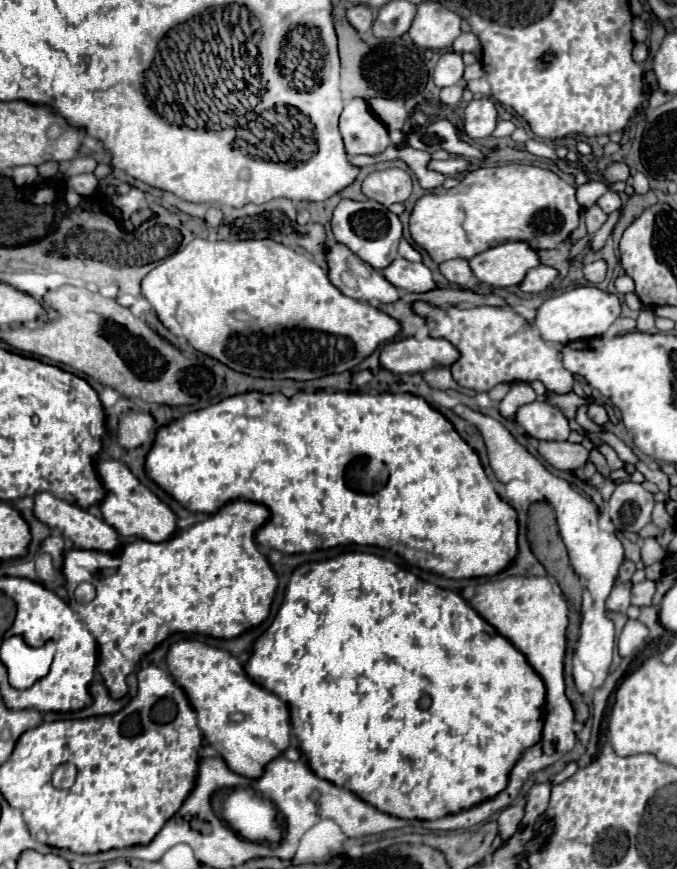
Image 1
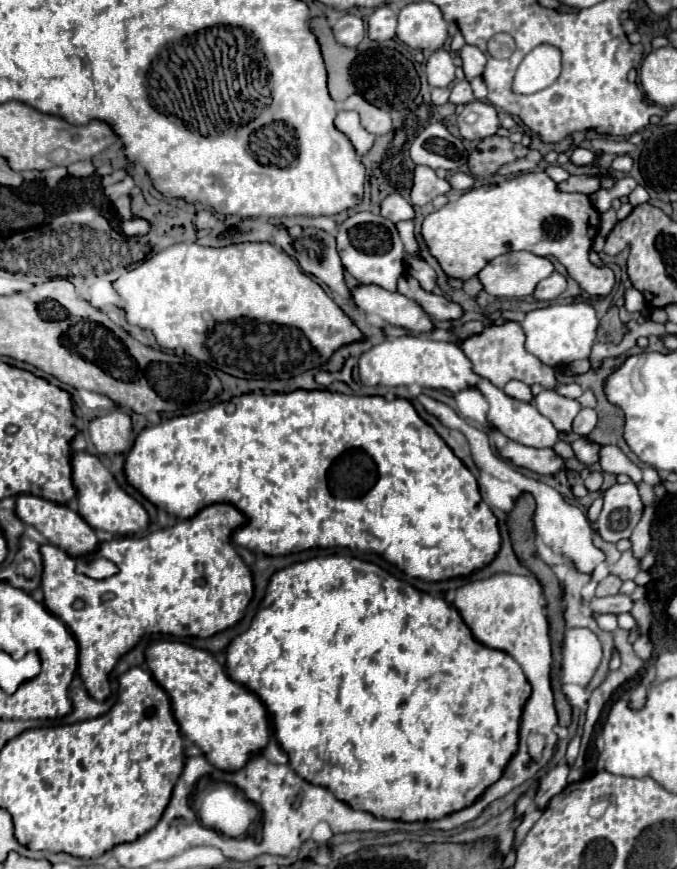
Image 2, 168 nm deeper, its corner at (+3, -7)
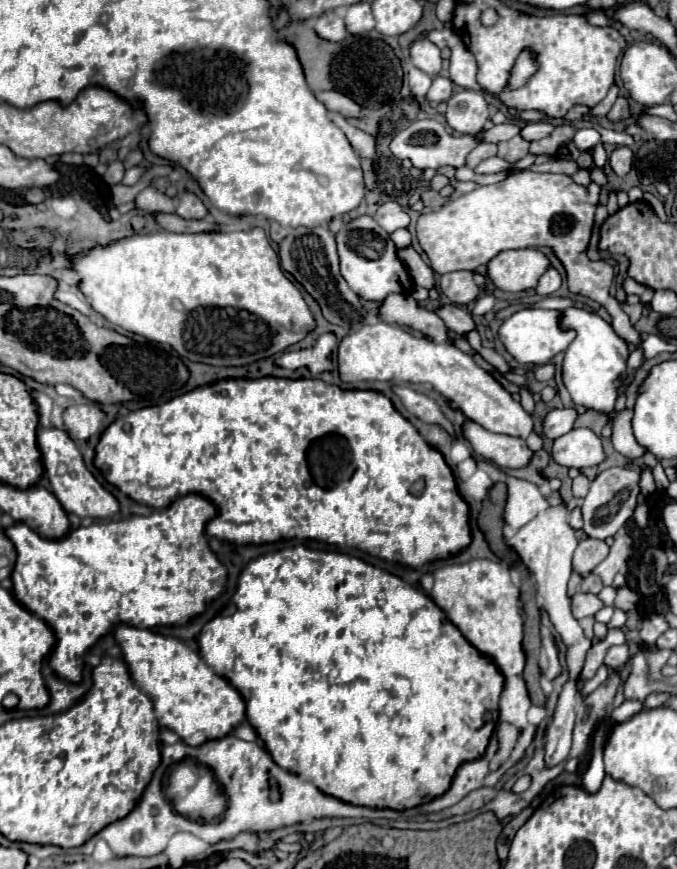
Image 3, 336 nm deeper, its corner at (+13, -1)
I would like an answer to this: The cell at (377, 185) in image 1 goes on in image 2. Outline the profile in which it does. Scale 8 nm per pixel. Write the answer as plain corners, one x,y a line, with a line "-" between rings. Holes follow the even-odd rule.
391,193
383,203
381,203
381,215
385,219
389,219
391,223
399,223
399,221
407,221
415,217
413,205
409,205
399,193

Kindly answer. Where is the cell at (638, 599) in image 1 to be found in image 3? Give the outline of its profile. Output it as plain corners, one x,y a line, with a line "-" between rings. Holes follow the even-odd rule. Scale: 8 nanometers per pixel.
579,591
571,599
571,611
573,611
575,619
583,619
583,617
595,615
603,607
605,607
605,603
597,595
593,595
593,593
581,593

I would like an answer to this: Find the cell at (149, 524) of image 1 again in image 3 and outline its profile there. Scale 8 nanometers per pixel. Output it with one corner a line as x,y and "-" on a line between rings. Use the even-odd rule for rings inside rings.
39,429
37,431
37,443
43,455
45,475
51,481
53,493
63,505
67,513
73,513
81,519
109,519
111,515
119,513
119,501
93,477
93,473
85,467
83,457
71,437
61,429

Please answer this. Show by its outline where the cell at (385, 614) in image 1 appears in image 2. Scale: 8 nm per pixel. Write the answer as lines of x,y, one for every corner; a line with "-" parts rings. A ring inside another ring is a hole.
343,555
315,557
273,573
249,629
227,645
225,669
233,681
241,683
263,701
269,717
273,719
273,733
283,751
289,755
289,767
299,777
333,791
339,801
375,817
431,821
469,807
491,783
501,777
505,765
519,747
519,719
523,705
531,695
531,685
513,657
509,657
505,651
497,651
475,641
459,611
445,599
417,591
409,583
387,573
383,575
375,573
373,563

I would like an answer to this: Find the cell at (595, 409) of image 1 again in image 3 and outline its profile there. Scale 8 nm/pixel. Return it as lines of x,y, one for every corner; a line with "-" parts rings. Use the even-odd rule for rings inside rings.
553,409
545,419
543,419
543,429
545,435
551,439
557,439
573,429
573,423
577,421
577,411
575,409

